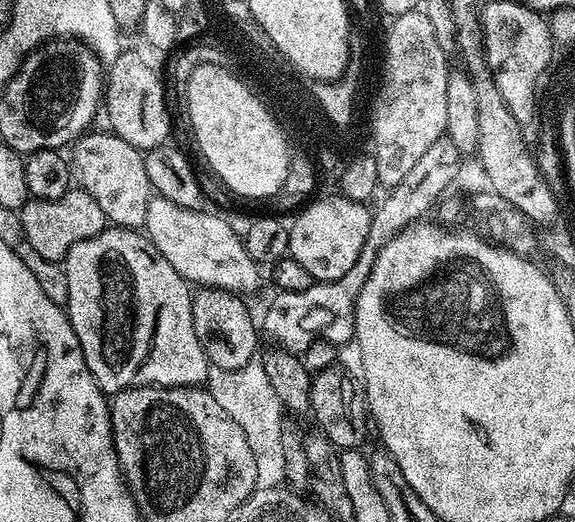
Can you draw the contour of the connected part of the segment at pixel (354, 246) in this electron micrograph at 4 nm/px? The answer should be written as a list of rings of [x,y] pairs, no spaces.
[[[335,194],[313,199],[295,213],[288,230],[288,256],[302,262],[310,270],[313,281],[340,280],[346,270],[358,262],[366,234],[370,234],[372,212],[367,203],[351,200],[349,196]]]

